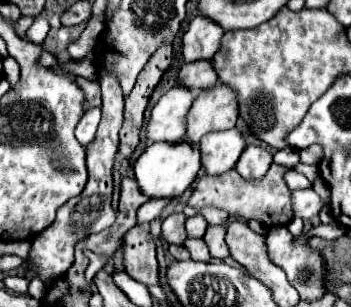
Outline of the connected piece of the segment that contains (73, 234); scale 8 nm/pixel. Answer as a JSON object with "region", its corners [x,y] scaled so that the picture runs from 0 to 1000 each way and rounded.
{"region":[[[302,235],[285,248],[285,287],[291,287],[291,397],[285,423],[274,436],[274,456],[245,476],[245,528],[251,528],[251,599],[239,625],[217,645],[205,645],[194,664],[182,664],[148,736],[125,749],[125,762],[108,762],[91,788],[91,821],[80,840],[80,879],[120,912],[137,912],[148,899],[177,899],[211,853],[211,801],[268,756],[288,756],[328,723],[330,687],[319,678],[319,632],[325,580],[319,580],[319,541],[325,515],[336,502],[336,430],[348,410],[348,365],[353,365],[353,313],[342,267],[325,235]]]}

